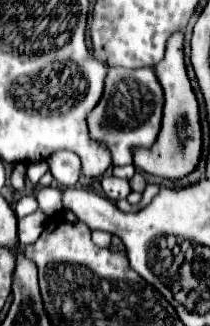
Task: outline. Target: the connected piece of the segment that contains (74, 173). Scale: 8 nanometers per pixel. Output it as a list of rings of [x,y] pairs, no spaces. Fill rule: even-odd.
[[[57,151],[55,155],[51,155],[47,159],[51,175],[55,177],[57,183],[71,187],[79,181],[79,171],[81,171],[81,163],[79,163],[79,155],[71,153],[71,151]]]

